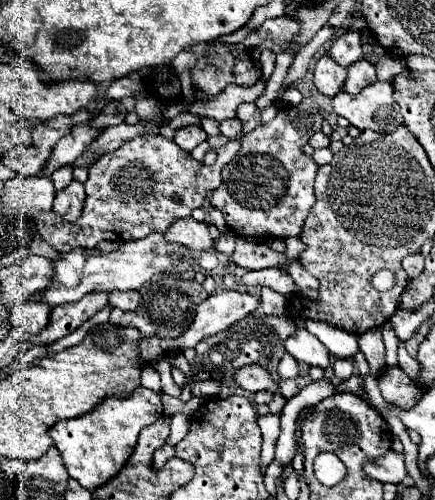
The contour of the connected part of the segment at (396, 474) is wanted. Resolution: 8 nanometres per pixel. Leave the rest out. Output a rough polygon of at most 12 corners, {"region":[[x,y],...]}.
{"region":[[389,451],[365,467],[381,483],[407,479],[405,457]]}

